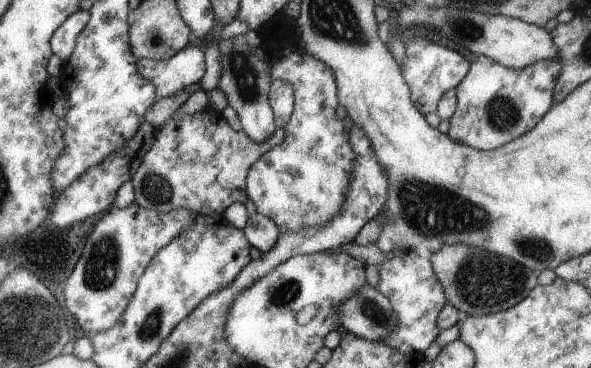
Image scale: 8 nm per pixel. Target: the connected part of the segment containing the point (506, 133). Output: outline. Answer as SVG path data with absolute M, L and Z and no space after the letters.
M476 55L470 64L468 73L455 87L457 106L449 119L448 137L459 144L484 151L499 148L528 133L552 107L553 91L561 69L559 58L540 60L523 68L507 68L489 57Z

